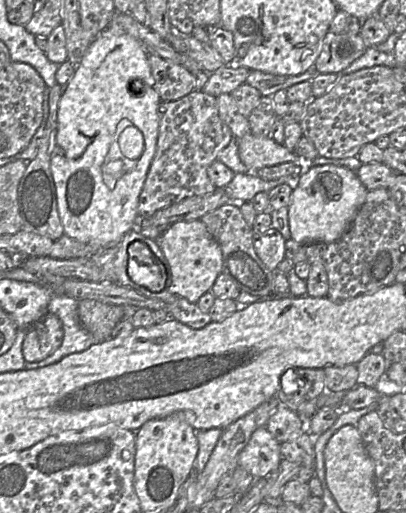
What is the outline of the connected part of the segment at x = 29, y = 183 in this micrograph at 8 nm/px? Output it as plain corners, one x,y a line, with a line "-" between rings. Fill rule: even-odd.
56,84
49,92
49,116
45,135
36,157
28,164
18,188
18,205
22,220
22,229
38,235
58,240
64,235
64,228
59,217
55,184
50,170
50,136
57,127
59,102
66,86

